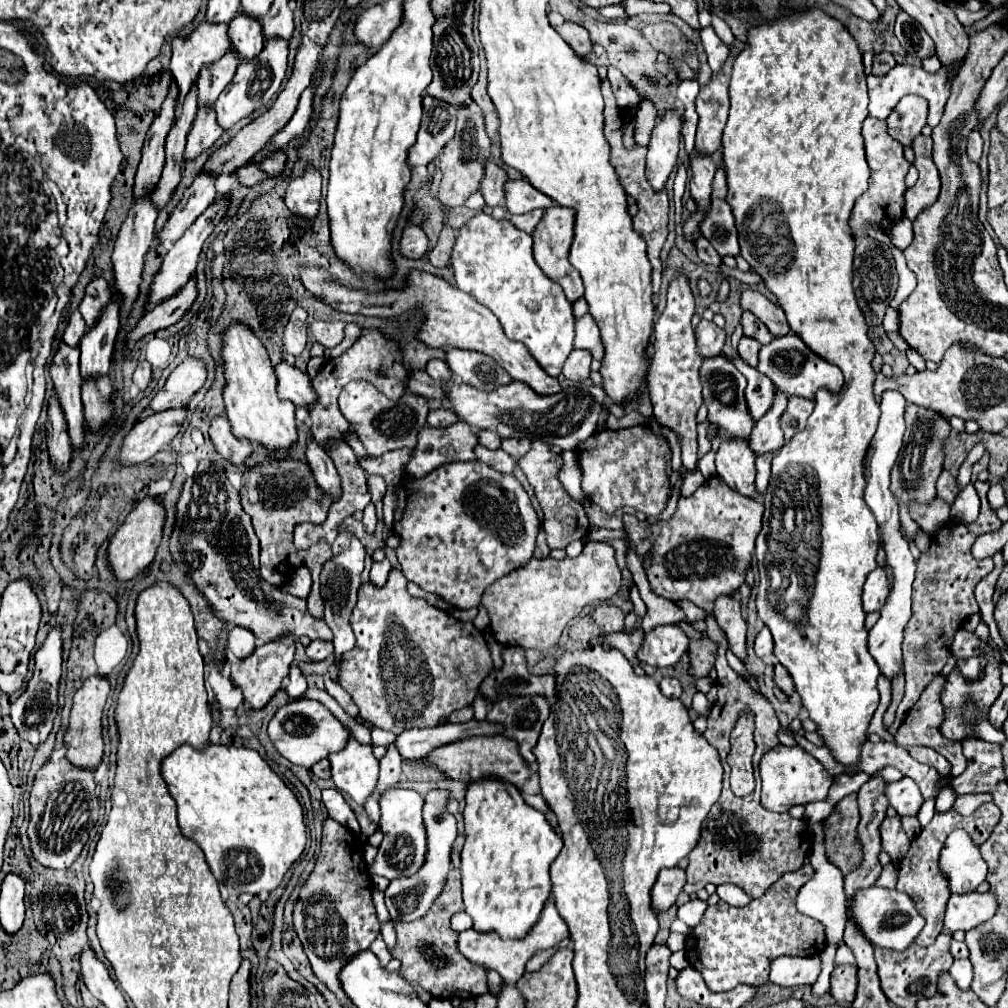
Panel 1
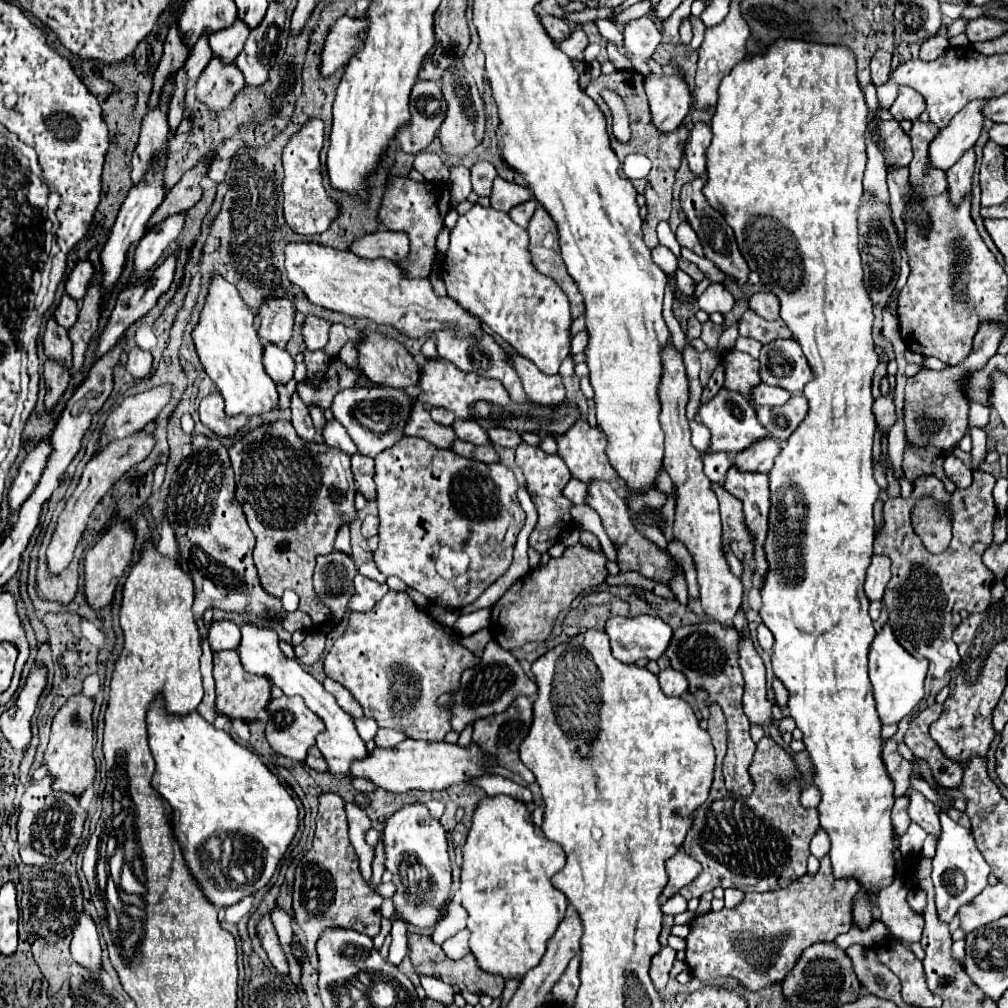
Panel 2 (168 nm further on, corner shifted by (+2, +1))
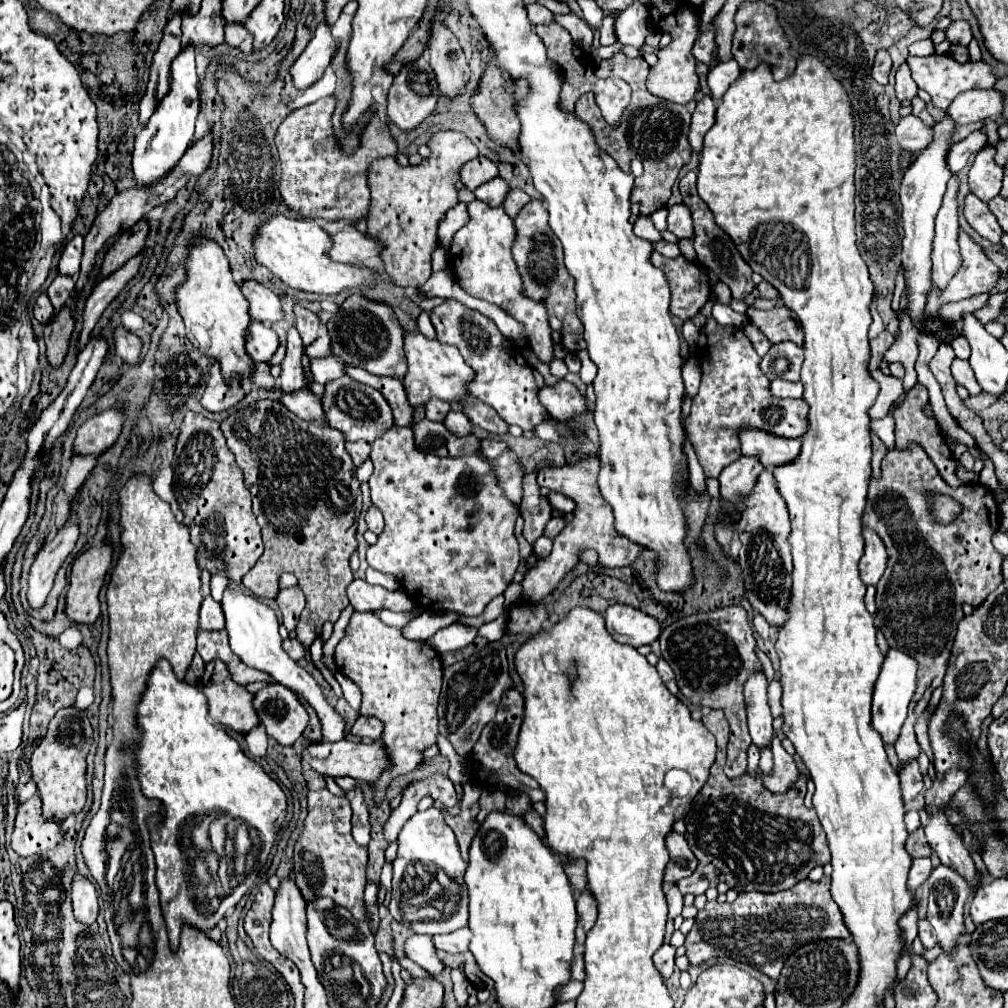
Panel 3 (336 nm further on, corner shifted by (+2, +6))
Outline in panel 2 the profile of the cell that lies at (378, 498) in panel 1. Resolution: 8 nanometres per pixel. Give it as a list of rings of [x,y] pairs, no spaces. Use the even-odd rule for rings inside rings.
[[[353,454],[353,458],[351,458],[351,472],[353,472],[353,480],[355,480],[357,490],[363,492],[367,500],[373,500],[375,498],[375,490],[373,490],[375,462],[369,456]]]

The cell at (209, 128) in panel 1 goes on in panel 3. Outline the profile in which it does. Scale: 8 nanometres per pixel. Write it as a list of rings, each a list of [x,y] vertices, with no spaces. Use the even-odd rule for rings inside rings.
[[[229,25],[225,27],[225,45],[235,47],[243,51],[245,55],[251,55],[253,45],[251,45],[251,35],[247,33],[245,25]]]

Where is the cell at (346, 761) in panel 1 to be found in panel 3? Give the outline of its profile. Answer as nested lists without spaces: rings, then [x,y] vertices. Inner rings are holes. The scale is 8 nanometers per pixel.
[[[225,589],[221,605],[223,605],[225,629],[229,633],[229,643],[231,643],[233,653],[247,667],[253,667],[257,671],[265,671],[267,675],[273,677],[275,683],[289,687],[293,693],[297,693],[299,699],[303,699],[307,705],[311,705],[311,709],[317,713],[317,717],[321,721],[321,733],[323,733],[325,741],[333,743],[333,741],[345,739],[345,735],[347,735],[345,719],[327,701],[327,697],[323,695],[317,681],[303,667],[299,667],[291,657],[287,657],[287,653],[281,649],[283,639],[279,635],[279,619],[275,615],[275,611],[269,605],[261,603],[257,597],[251,597],[251,595],[241,593],[241,591],[229,591],[229,589]]]

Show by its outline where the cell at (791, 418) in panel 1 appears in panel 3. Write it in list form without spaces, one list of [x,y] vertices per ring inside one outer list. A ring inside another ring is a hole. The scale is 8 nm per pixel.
[[[707,319],[697,341],[697,359],[703,369],[699,393],[693,397],[691,415],[685,419],[689,441],[707,477],[719,477],[721,469],[741,457],[735,437],[741,427],[759,427],[779,437],[801,437],[807,429],[809,405],[805,399],[777,399],[767,389],[767,377],[761,373],[761,357],[739,327],[717,325]]]

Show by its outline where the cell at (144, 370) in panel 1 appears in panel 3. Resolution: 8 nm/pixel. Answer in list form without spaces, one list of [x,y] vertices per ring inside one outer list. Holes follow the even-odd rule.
[[[117,327],[115,329],[115,349],[117,349],[117,355],[129,363],[129,365],[135,365],[139,363],[139,357],[141,357],[141,339],[129,331],[125,331],[123,327]]]

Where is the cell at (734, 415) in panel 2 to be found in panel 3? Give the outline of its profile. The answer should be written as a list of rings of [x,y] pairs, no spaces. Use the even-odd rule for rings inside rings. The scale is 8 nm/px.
[[[739,429],[737,433],[743,455],[757,455],[765,467],[777,467],[799,455],[801,441],[785,439],[763,429]]]

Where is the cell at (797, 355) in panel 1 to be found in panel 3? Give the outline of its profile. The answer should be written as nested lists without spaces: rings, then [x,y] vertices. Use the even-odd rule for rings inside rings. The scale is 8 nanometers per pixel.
[[[783,341],[771,345],[769,353],[761,361],[761,371],[769,381],[773,379],[799,381],[801,365],[803,365],[803,349],[795,343]]]

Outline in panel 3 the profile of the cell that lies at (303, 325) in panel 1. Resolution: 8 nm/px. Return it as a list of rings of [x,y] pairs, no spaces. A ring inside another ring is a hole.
[[[245,281],[241,285],[243,295],[249,301],[249,315],[253,321],[261,321],[263,325],[273,325],[283,319],[281,299],[269,287],[259,281]]]

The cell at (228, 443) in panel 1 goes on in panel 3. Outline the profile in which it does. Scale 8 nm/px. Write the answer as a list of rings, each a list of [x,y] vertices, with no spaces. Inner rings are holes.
[[[213,363],[211,371],[209,371],[209,381],[207,381],[207,387],[205,387],[205,393],[201,397],[201,405],[205,407],[205,411],[209,413],[221,413],[221,411],[227,411],[231,407],[235,407],[243,397],[243,389],[239,385],[231,385],[227,387],[223,377],[221,377],[221,369],[217,363]]]

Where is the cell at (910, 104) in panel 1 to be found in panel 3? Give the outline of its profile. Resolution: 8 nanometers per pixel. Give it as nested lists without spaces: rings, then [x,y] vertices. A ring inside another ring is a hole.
[[[905,63],[895,73],[895,93],[897,93],[899,101],[905,101],[905,99],[911,101],[913,97],[917,97],[917,85],[915,85],[911,71]]]

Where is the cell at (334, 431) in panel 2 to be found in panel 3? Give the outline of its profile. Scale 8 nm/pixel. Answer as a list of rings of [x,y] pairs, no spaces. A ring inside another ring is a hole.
[[[309,389],[291,393],[291,395],[283,395],[281,403],[289,411],[293,411],[297,417],[301,417],[303,421],[309,421],[311,425],[327,425],[325,411],[321,409],[321,401]]]

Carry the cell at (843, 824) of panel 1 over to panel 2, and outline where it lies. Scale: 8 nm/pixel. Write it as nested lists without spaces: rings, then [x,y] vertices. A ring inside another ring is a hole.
[[[825,856],[821,860],[821,868],[817,876],[805,874],[799,878],[799,882],[793,882],[785,890],[777,892],[747,892],[745,898],[731,910],[723,908],[721,912],[707,912],[701,916],[695,916],[691,920],[691,932],[687,936],[687,964],[695,978],[701,982],[713,982],[717,978],[733,976],[739,982],[743,982],[749,990],[761,990],[771,984],[779,984],[785,980],[787,972],[795,966],[797,958],[805,948],[809,948],[815,942],[833,940],[835,936],[849,932],[853,928],[853,902],[859,894],[857,882],[849,880],[837,880],[831,874],[831,862]]]

